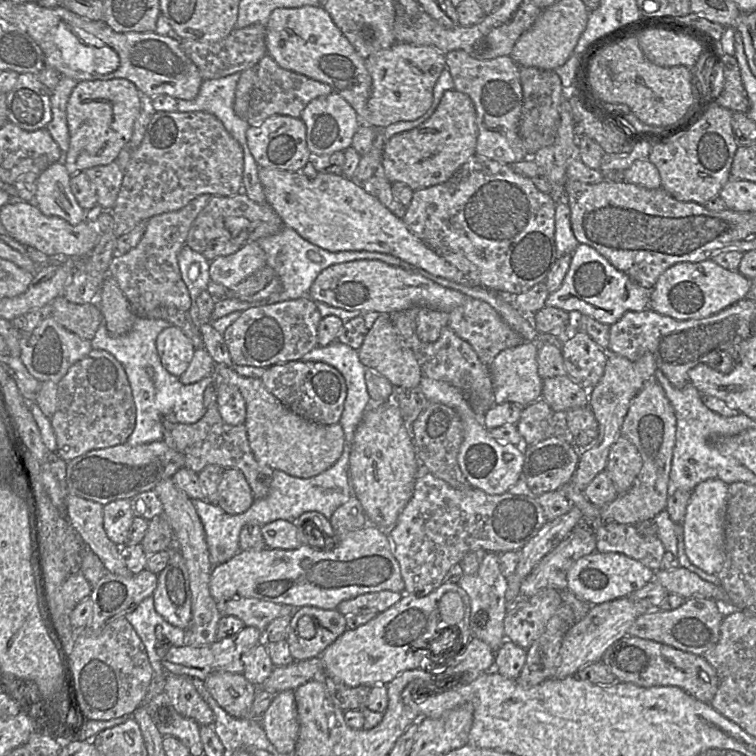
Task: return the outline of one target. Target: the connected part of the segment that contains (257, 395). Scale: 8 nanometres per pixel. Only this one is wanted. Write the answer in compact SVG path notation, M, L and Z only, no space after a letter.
M216 364L214 375L216 388L224 379L223 383L236 386L243 396L246 405L243 424L251 451L261 465L292 476L308 478L329 469L341 457L345 435L339 423L324 425L295 414L266 389L260 378L243 377L225 364Z

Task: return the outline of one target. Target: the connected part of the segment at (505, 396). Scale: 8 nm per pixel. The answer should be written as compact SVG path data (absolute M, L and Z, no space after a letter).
M570 316L570 323L563 333L539 333L532 342L501 351L489 365L493 381L495 404L515 403L525 407L542 397L543 379L538 374L537 355L539 348L546 343L562 345L579 330L579 319Z

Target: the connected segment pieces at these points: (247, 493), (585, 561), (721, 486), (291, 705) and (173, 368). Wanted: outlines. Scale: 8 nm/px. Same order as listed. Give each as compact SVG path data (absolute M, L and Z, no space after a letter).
M224 469L217 492L217 505L228 514L242 514L255 501L245 476L238 469Z
M594 552L576 561L567 572L567 589L579 599L591 605L599 605L615 599L628 597L655 578L655 572L620 553Z
M720 479L699 483L690 493L682 523L685 553L690 562L707 574L718 574L725 562L725 514L728 501L728 484Z
M294 690L276 694L260 722L267 738L278 752L294 752L299 731Z
M170 326L157 336L156 349L163 367L179 377L188 368L196 348L180 328Z

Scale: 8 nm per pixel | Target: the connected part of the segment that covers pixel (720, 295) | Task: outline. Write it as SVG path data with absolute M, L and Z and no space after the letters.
M711 258L681 262L669 267L651 289L650 308L677 320L709 317L750 295L751 279L738 271L722 268Z

